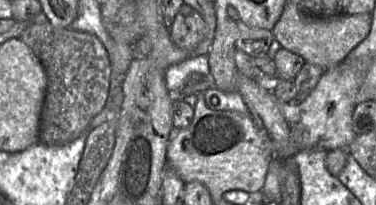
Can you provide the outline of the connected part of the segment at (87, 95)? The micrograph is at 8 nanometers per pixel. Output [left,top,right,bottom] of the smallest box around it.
[19,21,111,145]

